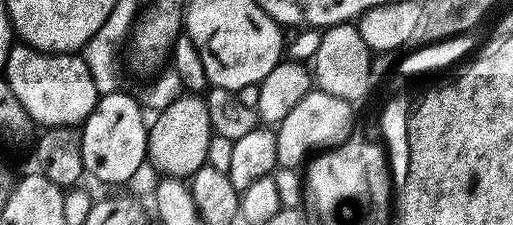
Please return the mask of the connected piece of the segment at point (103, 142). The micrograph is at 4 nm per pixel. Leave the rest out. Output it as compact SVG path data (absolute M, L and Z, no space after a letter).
M128 92L99 95L96 107L90 116L82 123L80 143L82 144L82 160L85 171L93 174L100 182L128 182L140 170L140 165L148 158L148 131L149 123L144 123L144 114L141 103L131 98Z

